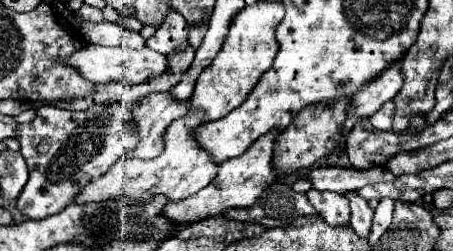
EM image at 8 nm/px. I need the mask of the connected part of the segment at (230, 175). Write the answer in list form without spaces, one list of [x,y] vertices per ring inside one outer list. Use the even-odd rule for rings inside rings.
[[[267,133],[267,137],[259,137],[259,141],[255,141],[255,145],[247,149],[247,153],[219,163],[217,175],[207,187],[203,187],[199,193],[183,201],[169,201],[163,207],[161,217],[181,227],[181,225],[191,225],[197,221],[223,215],[227,209],[233,209],[233,207],[245,207],[245,209],[251,207],[257,201],[257,197],[265,191],[265,187],[271,185],[275,179],[275,169],[271,169],[271,157],[273,157],[273,145],[277,135],[279,133]]]

